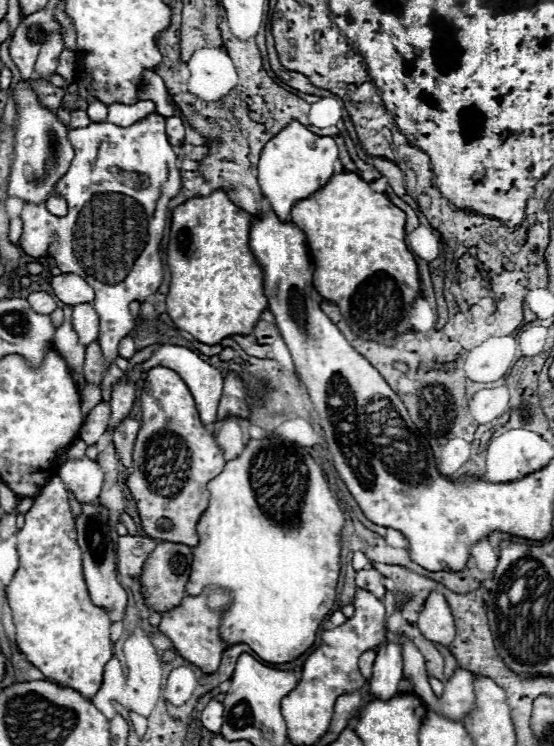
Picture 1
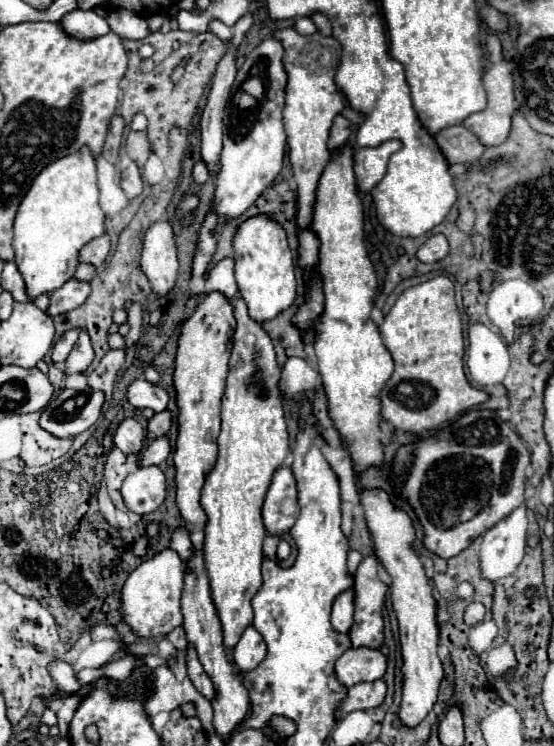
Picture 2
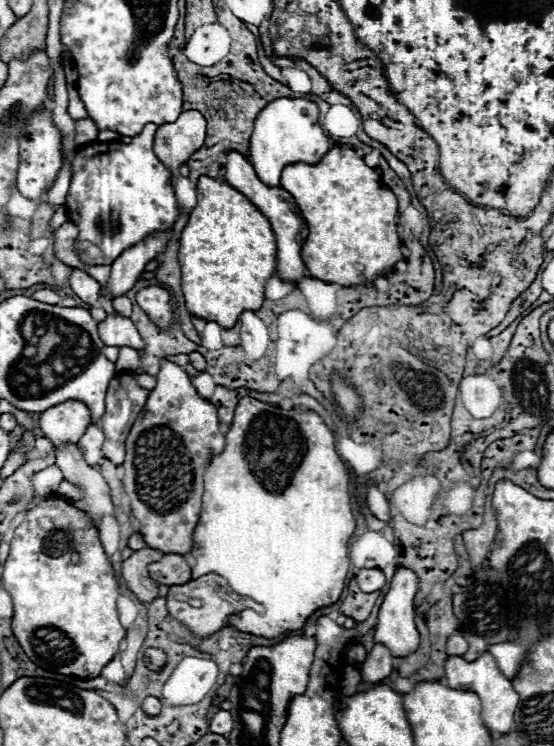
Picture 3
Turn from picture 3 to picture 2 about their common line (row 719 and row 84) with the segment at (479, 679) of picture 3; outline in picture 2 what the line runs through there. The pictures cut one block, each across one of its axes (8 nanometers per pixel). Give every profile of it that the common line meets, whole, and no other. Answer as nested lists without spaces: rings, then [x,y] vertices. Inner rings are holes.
[[[488,34],[486,38],[486,50],[490,54],[490,68],[484,70],[484,76],[482,76],[482,86],[484,90],[488,92],[488,106],[482,110],[482,112],[474,112],[470,114],[462,124],[472,130],[480,142],[484,146],[498,146],[502,144],[506,138],[508,138],[508,132],[510,132],[510,118],[516,110],[514,106],[514,82],[512,82],[512,62],[504,58],[502,54],[502,42],[498,40],[498,36],[494,34]]]

